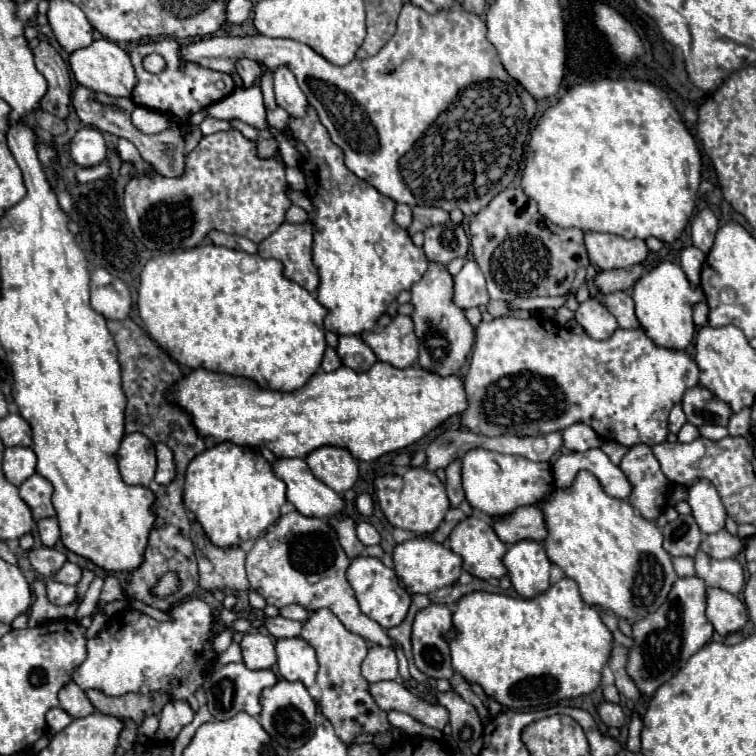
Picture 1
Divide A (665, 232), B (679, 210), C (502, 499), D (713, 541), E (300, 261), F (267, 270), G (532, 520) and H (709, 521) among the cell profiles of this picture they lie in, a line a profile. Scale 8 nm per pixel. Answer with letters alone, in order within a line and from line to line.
A B
C
D
E
F
G
H

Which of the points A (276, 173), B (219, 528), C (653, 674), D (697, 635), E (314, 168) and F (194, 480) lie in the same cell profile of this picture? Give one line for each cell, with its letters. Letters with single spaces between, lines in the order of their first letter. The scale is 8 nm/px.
A
B F
C D
E

